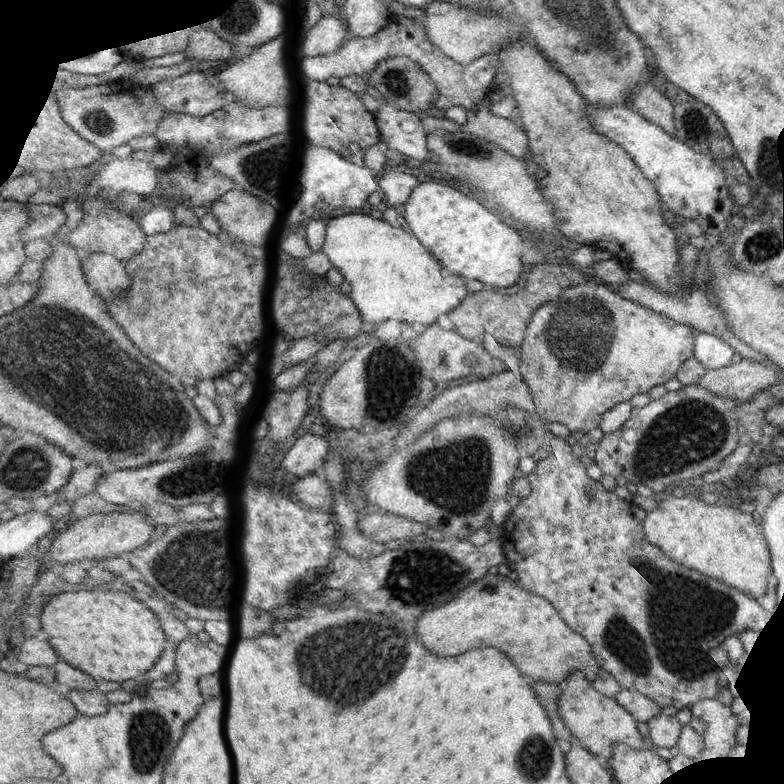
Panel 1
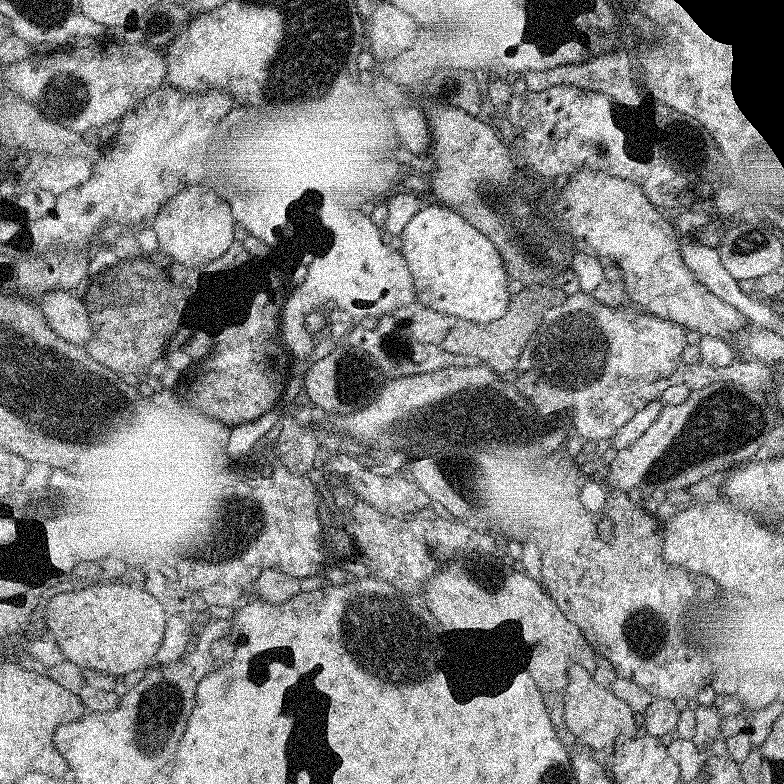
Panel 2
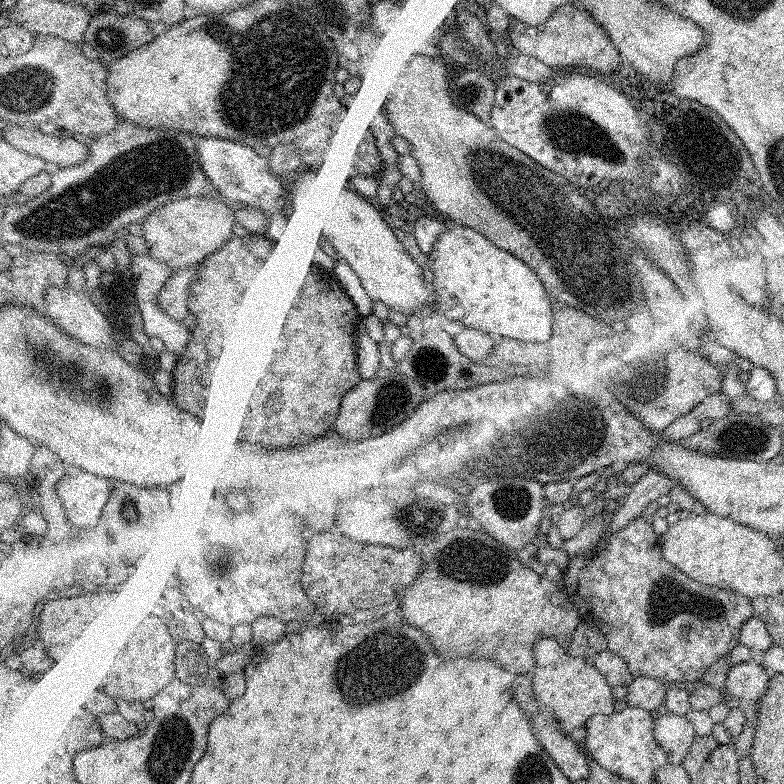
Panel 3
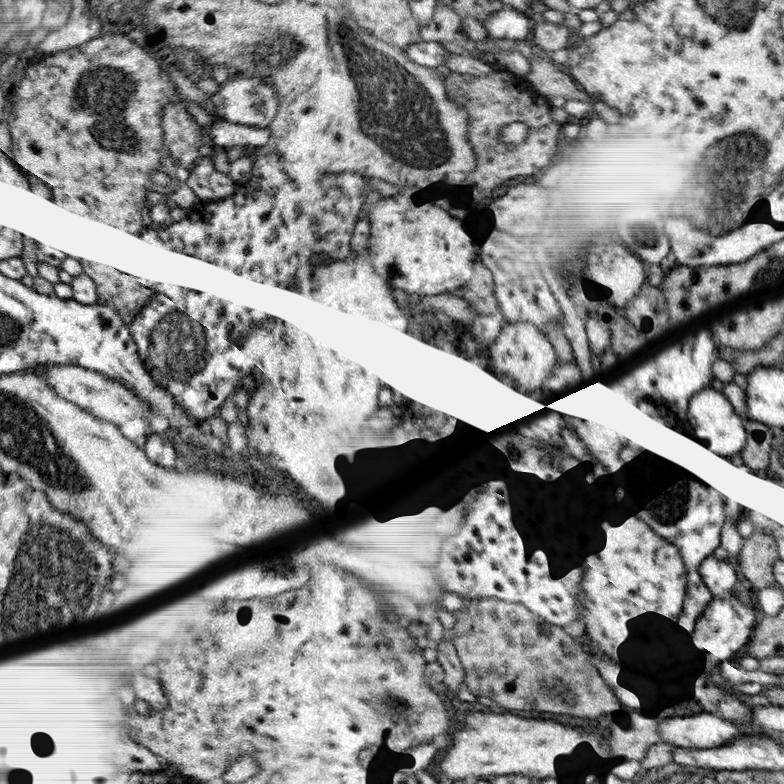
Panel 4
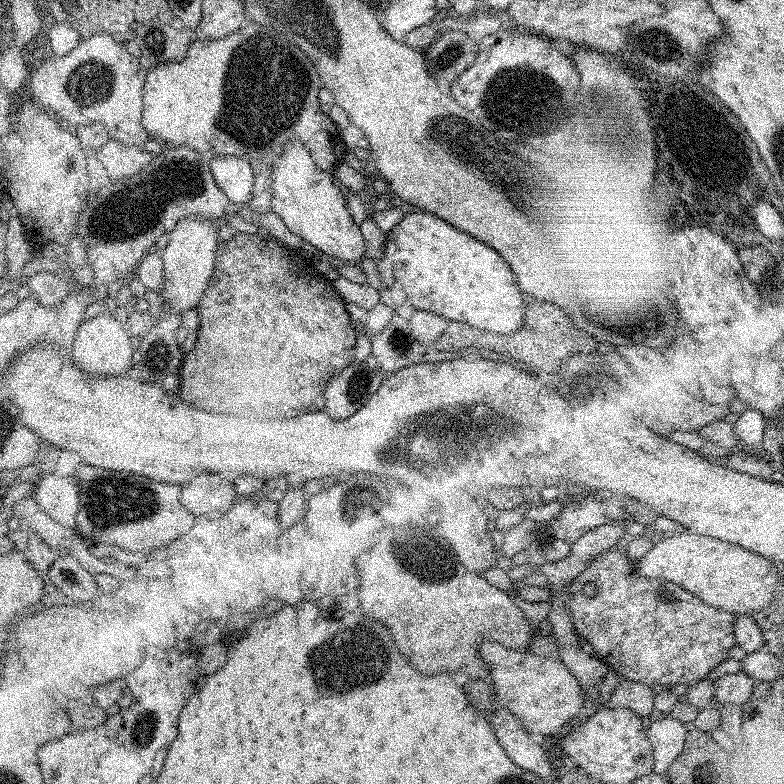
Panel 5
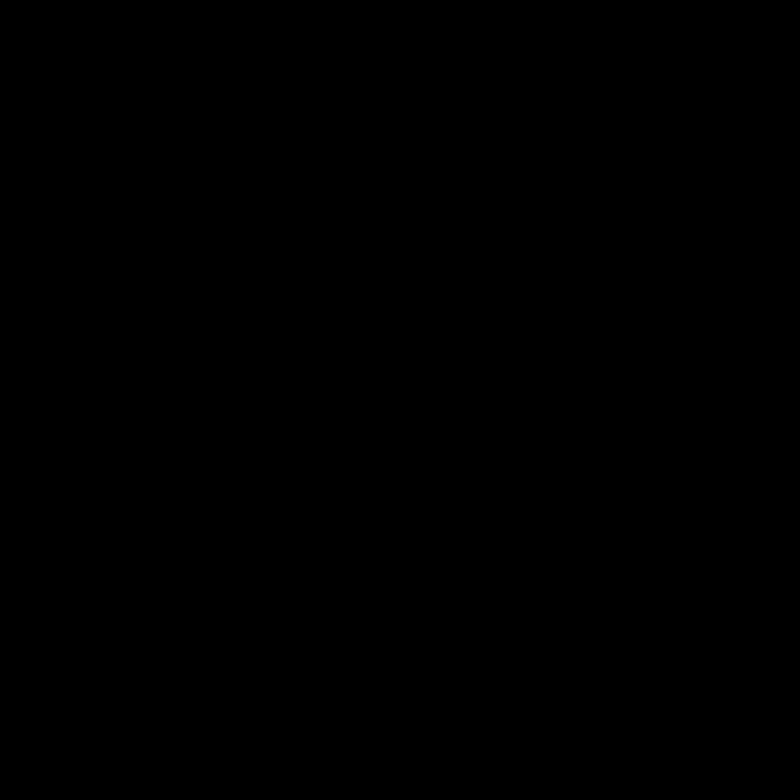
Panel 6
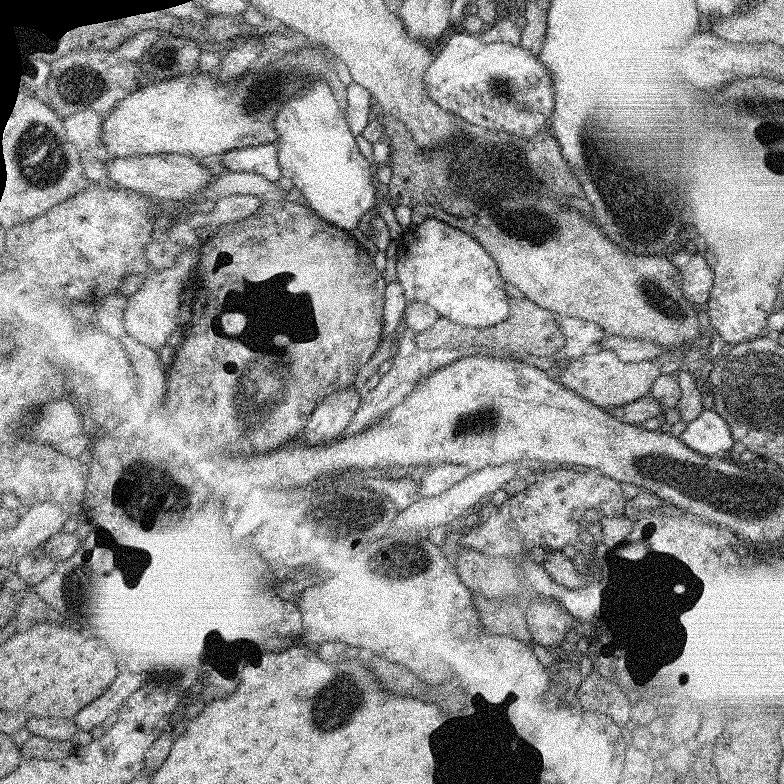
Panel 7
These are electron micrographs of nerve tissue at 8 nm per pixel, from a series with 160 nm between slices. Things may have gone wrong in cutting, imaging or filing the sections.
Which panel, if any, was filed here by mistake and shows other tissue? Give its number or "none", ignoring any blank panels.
4

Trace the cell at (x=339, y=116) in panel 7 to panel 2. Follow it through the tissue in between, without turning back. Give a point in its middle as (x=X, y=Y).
(x=365, y=279)

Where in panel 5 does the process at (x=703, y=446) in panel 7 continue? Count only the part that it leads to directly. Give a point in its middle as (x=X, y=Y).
(x=748, y=426)

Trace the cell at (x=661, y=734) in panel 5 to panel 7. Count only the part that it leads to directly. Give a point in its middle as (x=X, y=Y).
(x=639, y=771)

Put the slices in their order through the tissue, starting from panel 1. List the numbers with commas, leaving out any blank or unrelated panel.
1, 2, 3, 5, 7

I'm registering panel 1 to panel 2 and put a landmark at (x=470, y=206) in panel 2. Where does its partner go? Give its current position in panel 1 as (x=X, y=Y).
(x=460, y=184)

